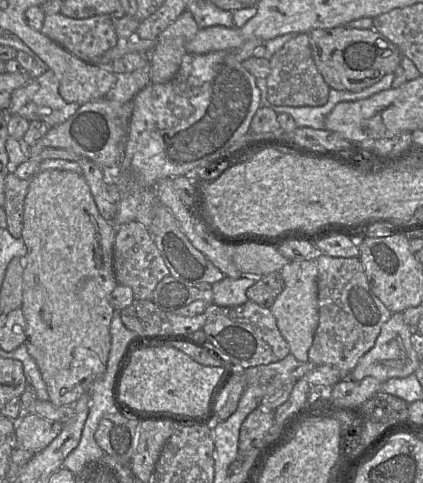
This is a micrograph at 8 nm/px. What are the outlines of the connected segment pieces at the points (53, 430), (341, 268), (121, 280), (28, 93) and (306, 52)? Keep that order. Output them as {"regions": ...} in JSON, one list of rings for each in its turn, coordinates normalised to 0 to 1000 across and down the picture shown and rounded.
{"regions":[[[[69,857],[35,874],[38,923],[92,938],[144,894],[147,878],[104,867],[87,857]]],[[[761,526],[747,547],[754,671],[730,723],[730,747],[785,756],[804,766],[809,783],[825,783],[853,739],[884,716],[927,646],[879,605],[849,532],[799,534]]],[[[324,455],[277,470],[270,501],[270,563],[279,588],[312,596],[317,619],[357,621],[374,586],[402,561],[371,513],[350,472]]],[[[113,143],[28,193],[17,236],[45,238],[69,251],[99,251],[128,263],[151,255],[189,219],[144,201],[139,164]]],[[[709,68],[655,106],[638,122],[641,149],[629,161],[634,207],[652,219],[754,222],[778,201],[780,180],[754,149],[733,97],[730,68]]]]}

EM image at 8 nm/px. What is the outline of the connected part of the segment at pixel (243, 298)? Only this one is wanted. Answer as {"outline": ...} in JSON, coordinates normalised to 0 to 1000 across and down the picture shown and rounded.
{"outline":[[[572,571],[565,578],[532,573],[501,588],[504,627],[520,636],[560,636],[586,623],[582,602],[619,571]]]}

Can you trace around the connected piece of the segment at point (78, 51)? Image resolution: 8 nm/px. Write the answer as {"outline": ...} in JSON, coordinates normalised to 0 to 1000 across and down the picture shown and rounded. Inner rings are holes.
{"outline":[[[113,29],[95,66],[201,128],[229,126],[281,81],[267,39],[246,29],[199,39]]]}

